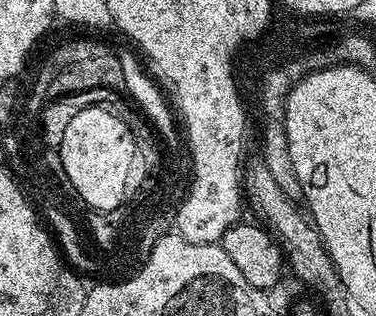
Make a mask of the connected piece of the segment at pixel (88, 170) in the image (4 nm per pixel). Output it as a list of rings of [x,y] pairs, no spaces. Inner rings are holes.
[[[97,104],[81,107],[78,115],[70,120],[66,131],[63,132],[58,165],[70,177],[70,182],[73,184],[72,193],[80,196],[89,210],[108,213],[116,209],[117,199],[122,196],[122,190],[128,186],[128,172],[130,171],[130,158],[132,158],[132,141],[126,132],[128,127],[129,125],[122,123],[118,116],[112,113],[111,108]]]

